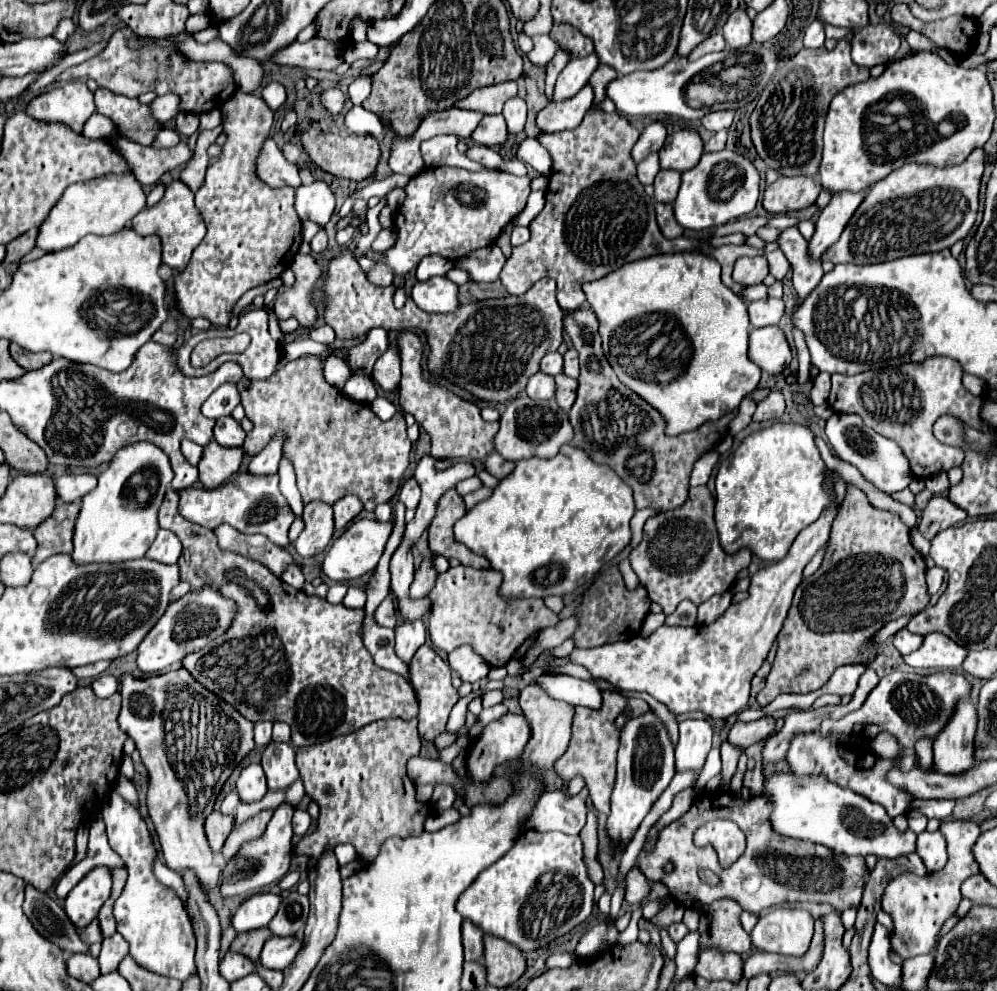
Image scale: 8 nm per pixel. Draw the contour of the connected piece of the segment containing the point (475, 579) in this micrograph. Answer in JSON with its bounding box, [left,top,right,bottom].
[429,564,559,668]

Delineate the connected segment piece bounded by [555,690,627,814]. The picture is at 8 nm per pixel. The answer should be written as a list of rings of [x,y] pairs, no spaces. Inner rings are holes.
[[[603,690],[601,696],[603,696],[603,702],[599,710],[589,710],[583,706],[575,708],[573,736],[571,736],[569,748],[563,754],[563,758],[555,762],[555,772],[565,782],[571,780],[573,776],[581,776],[585,780],[585,786],[589,790],[589,798],[595,810],[607,814],[609,794],[615,782],[615,756],[619,750],[619,736],[621,736],[621,728],[615,724],[615,720],[627,708],[627,698],[615,690]]]

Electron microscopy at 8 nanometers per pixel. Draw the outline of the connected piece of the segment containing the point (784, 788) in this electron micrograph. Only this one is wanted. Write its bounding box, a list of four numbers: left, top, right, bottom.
[765,774,917,858]

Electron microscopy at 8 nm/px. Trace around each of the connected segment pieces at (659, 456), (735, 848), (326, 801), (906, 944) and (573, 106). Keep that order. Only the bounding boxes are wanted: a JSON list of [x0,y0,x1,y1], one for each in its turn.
[[563,310,739,512],[693,820,745,868],[291,718,429,864],[883,820,981,960],[535,86,593,132]]

